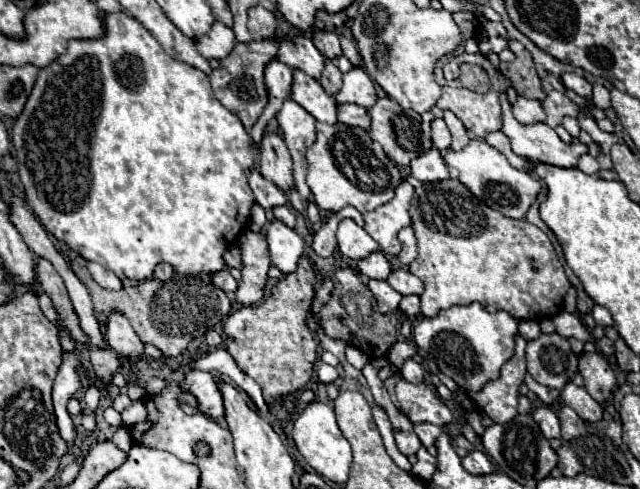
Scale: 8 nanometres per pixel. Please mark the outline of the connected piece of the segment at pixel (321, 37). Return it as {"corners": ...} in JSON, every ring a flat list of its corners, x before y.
{"corners":[[316,30,314,36,312,36,312,40,314,40,314,46,316,46,322,54,326,54,330,60,342,54,342,48,340,48,340,36,338,36,336,32]]}

